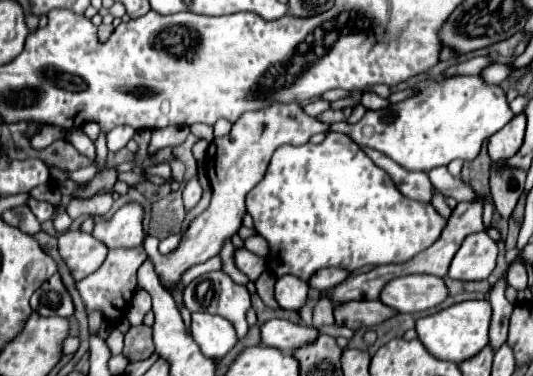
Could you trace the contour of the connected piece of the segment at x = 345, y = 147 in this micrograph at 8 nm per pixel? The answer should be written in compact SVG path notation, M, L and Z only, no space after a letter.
M336 131L326 133L326 139L322 143L318 143L318 145L306 143L306 145L300 145L300 147L290 147L290 145L278 147L276 153L274 153L274 157L272 157L272 161L270 161L270 167L268 167L264 179L248 193L248 197L246 197L246 209L248 209L248 213L254 219L254 229L270 245L270 255L268 255L268 267L270 267L270 271L276 277L286 275L286 273L292 273L292 275L300 277L302 281L308 281L310 275L314 275L318 269L324 269L324 267L340 267L340 269L346 269L346 271L358 271L358 269L362 269L366 265L388 265L388 263L404 263L404 261L410 261L420 251L428 249L430 245L434 245L434 241L438 241L438 237L440 237L440 233L442 233L442 229L446 227L446 221L448 221L448 217L442 217L432 207L432 203L410 201L410 199L402 197L394 189L394 185L390 185L390 177L380 167L376 167L372 163L372 159L354 141L350 141L350 137L346 137L344 133L336 133Z

